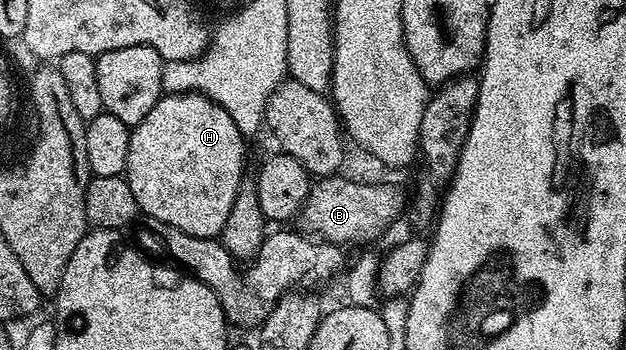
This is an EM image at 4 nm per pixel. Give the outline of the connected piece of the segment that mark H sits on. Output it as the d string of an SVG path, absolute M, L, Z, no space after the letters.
M201 93L162 95L155 107L143 115L140 123L132 126L129 135L123 176L131 187L131 195L135 195L138 210L145 217L154 217L159 219L159 223L187 231L187 235L220 238L223 223L227 223L231 203L235 203L235 195L243 180L245 141L246 134L239 131L235 119L231 119L231 115L227 115L227 111L223 111L223 107L216 105L210 97Z

